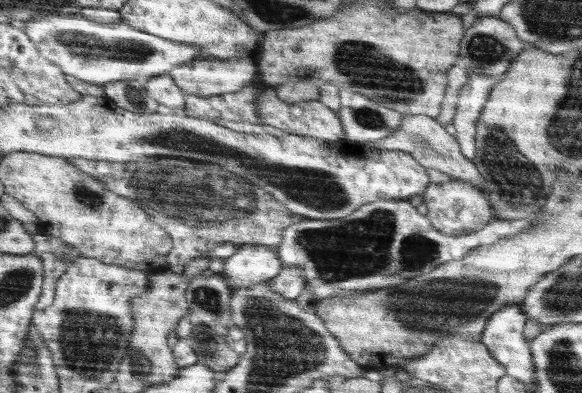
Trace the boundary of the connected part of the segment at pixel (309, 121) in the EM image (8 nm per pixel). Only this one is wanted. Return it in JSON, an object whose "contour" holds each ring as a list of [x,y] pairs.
{"contour":[[[266,85],[257,86],[257,88],[256,112],[266,125],[278,128],[284,133],[314,137],[323,141],[336,142],[344,140],[345,133],[337,112],[326,107],[319,100],[286,103],[286,101],[278,99],[275,88]]]}

